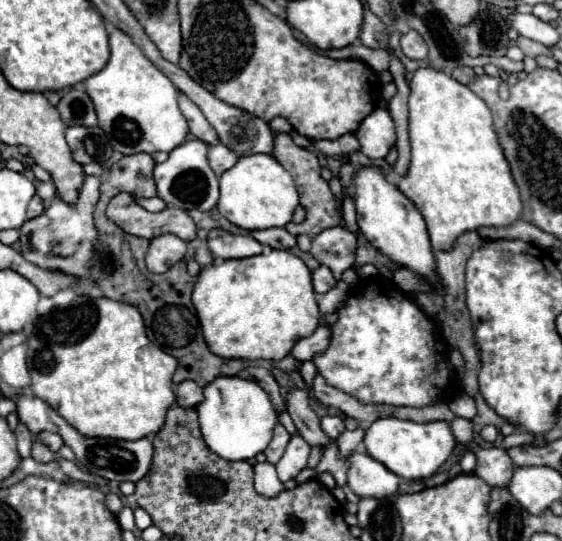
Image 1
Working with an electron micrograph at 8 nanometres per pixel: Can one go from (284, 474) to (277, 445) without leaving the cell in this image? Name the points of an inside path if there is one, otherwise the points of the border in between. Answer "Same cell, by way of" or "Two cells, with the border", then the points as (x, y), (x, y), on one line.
Two cells, with the border (275, 465), (284, 455), (286, 446), (291, 440), (291, 435)

